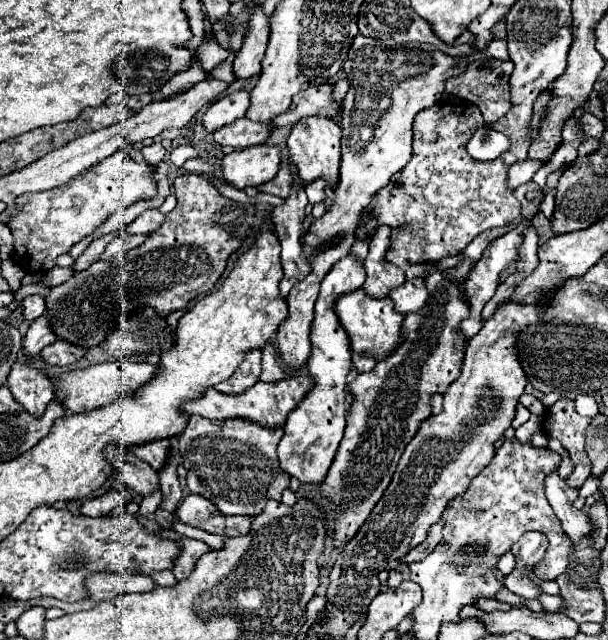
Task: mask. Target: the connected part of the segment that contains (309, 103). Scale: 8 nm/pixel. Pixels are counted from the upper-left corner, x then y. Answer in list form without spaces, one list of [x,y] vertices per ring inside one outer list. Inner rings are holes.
[[[319,85],[319,87],[309,87],[295,95],[289,111],[281,113],[279,117],[273,119],[275,125],[295,125],[301,117],[307,115],[327,115],[335,117],[339,113],[339,105],[331,99],[333,85]]]

